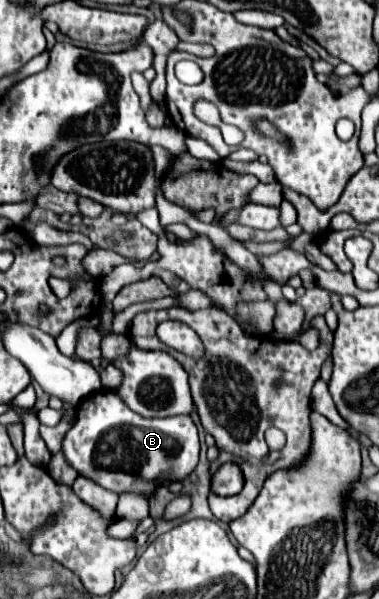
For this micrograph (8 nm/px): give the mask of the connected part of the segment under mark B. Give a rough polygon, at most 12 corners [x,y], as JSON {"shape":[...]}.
{"shape":[[117,392],[77,406],[61,452],[151,500],[195,472],[191,416],[145,418]]}

